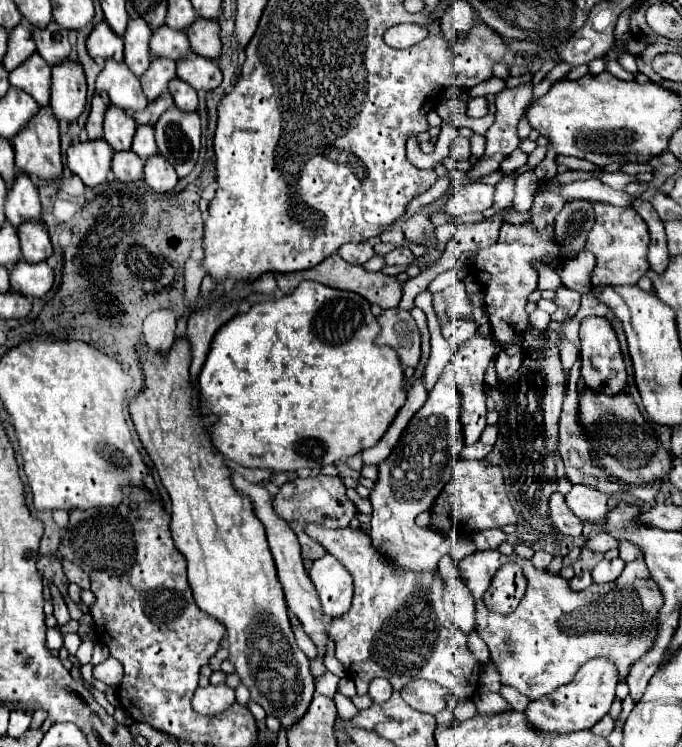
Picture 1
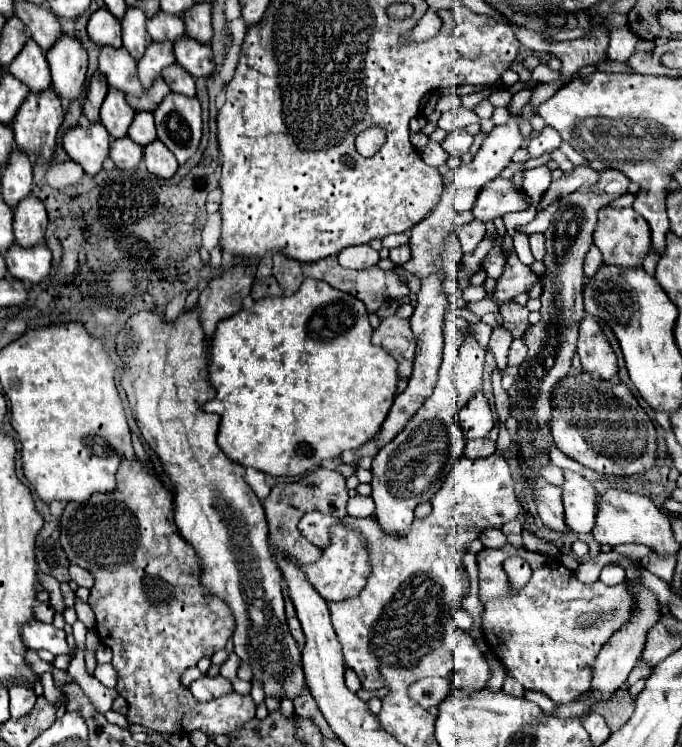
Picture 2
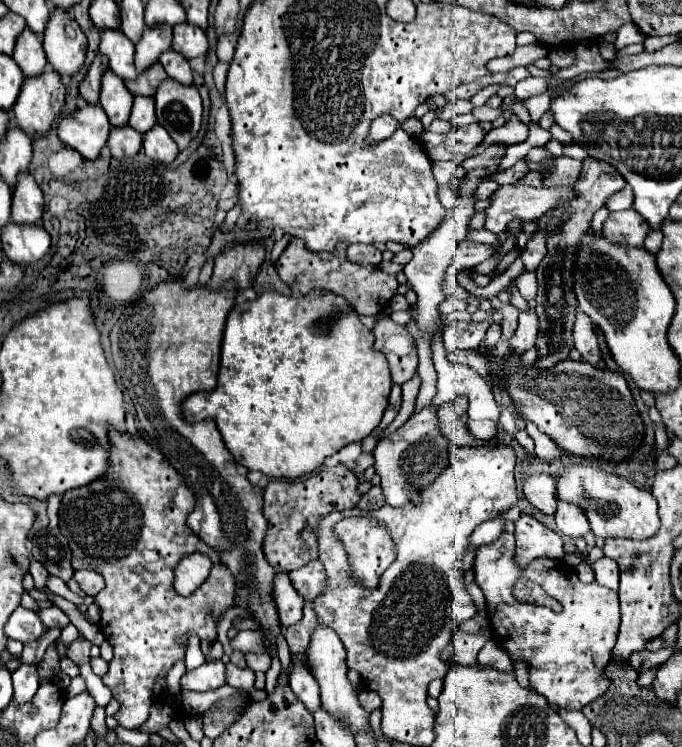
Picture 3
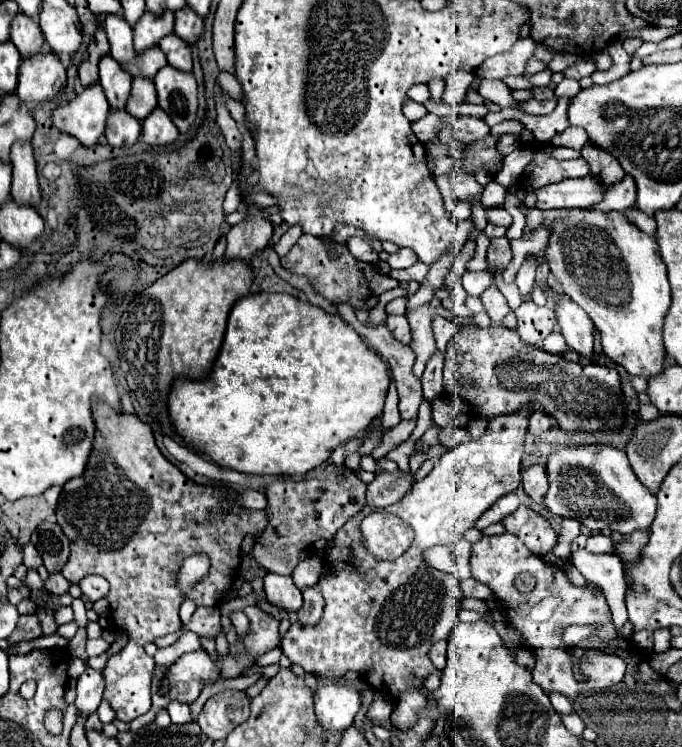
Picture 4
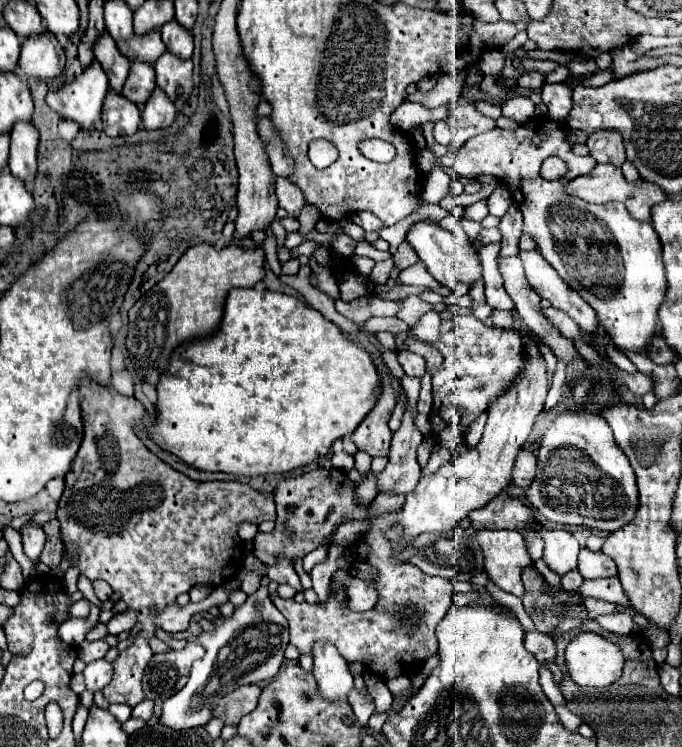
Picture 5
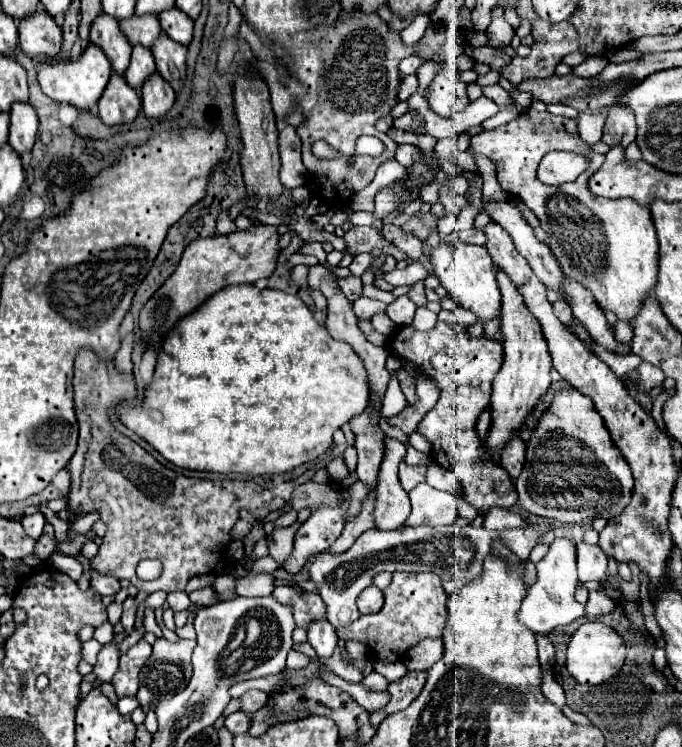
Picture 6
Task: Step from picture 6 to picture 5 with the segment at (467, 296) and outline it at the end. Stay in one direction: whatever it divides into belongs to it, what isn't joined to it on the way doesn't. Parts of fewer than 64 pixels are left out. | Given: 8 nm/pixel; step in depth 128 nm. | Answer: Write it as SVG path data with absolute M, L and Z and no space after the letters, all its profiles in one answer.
M420 220L420 222L412 224L410 230L406 232L406 242L414 248L414 252L418 254L418 258L426 264L428 272L440 284L444 284L448 288L454 288L456 282L468 282L468 284L472 284L482 274L482 266L478 262L478 254L470 246L468 238L466 236L456 236L454 232L438 226L436 220Z

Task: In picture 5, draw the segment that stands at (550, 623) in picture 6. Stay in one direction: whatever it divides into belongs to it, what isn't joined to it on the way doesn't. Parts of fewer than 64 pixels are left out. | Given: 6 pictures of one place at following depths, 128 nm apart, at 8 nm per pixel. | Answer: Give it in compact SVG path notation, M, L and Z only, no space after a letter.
M546 530L542 538L546 542L544 560L558 576L576 568L576 558L578 558L580 546L570 532L566 532L566 530Z

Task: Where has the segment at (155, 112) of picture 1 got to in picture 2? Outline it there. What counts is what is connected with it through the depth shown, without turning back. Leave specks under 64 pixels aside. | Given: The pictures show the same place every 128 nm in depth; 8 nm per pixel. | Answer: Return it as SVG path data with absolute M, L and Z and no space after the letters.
M156 80L156 84L152 84L152 88L148 88L144 92L144 96L140 98L132 98L126 96L126 102L136 110L136 112L154 112L158 108L158 104L164 100L164 96L170 94L168 84L164 84L164 80Z

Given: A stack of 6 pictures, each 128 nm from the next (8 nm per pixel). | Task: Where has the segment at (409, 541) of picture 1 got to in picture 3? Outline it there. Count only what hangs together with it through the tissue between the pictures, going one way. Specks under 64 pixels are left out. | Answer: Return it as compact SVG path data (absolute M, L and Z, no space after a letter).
M428 404L422 410L414 412L406 424L402 424L394 434L386 436L378 442L374 450L374 468L380 476L380 488L384 492L386 504L392 508L402 508L410 500L410 488L416 492L428 488L440 472L444 472L450 464L450 442L438 428L438 406Z

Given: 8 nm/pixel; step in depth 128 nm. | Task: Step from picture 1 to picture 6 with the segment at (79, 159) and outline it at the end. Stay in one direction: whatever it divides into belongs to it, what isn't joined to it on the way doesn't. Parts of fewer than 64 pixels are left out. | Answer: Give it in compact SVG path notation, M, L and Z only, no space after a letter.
M94 44L88 46L88 50L82 52L82 56L74 62L42 62L38 64L38 82L42 86L42 92L52 98L54 102L70 104L78 110L90 110L98 104L108 80L110 80L112 68L108 64L108 58L96 48Z

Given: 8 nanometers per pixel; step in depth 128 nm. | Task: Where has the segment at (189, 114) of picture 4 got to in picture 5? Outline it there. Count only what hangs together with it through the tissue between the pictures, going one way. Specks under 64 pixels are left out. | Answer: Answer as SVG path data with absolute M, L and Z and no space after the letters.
M164 52L154 64L158 88L172 100L178 112L184 110L184 104L192 96L192 60L180 60L170 52Z

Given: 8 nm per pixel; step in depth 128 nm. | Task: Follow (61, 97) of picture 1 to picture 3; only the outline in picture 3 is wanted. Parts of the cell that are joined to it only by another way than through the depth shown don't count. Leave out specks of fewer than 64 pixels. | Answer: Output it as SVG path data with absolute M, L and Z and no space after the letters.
M56 8L52 12L52 20L48 22L48 28L44 30L44 52L52 68L60 74L60 78L64 80L72 78L82 68L84 58L86 58L86 48L88 48L88 40L84 32L80 32L80 26L66 12L58 12Z

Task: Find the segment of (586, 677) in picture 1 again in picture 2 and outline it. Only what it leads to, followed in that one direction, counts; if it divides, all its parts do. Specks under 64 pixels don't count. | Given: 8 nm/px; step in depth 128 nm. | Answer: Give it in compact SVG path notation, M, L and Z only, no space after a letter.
M630 584L630 588L636 594L636 612L632 614L628 626L624 626L620 632L616 632L604 644L604 648L600 650L600 654L596 656L596 660L592 664L592 684L590 684L590 690L584 692L584 694L580 694L570 704L556 706L552 712L548 712L548 716L554 716L558 720L582 720L582 718L590 716L594 712L592 706L598 704L598 702L608 702L614 696L614 692L624 684L624 680L628 678L628 674L632 672L632 668L636 666L638 656L644 650L644 640L646 640L648 628L652 624L656 624L656 620L660 618L660 606L658 606L658 600L654 598L654 594L648 592L646 588L642 588L638 584Z

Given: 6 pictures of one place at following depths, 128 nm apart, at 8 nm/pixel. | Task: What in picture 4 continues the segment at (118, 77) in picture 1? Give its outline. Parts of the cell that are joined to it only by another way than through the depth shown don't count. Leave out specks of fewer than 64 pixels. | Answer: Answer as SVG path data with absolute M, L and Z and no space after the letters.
M106 16L104 30L110 42L110 56L120 64L134 62L136 52L132 48L132 28L122 20L122 16Z

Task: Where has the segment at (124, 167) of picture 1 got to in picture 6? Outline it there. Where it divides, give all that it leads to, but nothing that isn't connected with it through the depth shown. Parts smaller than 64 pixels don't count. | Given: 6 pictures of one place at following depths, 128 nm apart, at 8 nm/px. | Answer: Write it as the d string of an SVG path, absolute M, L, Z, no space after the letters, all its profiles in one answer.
M112 74L112 78L102 94L102 100L98 102L98 110L100 110L100 118L106 126L134 122L140 112L138 92L128 88L124 76Z

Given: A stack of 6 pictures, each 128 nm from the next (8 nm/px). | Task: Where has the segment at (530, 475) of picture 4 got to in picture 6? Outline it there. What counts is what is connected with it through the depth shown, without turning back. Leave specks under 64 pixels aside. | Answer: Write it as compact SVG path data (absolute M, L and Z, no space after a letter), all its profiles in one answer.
M516 436L510 444L508 444L508 450L502 452L502 458L500 458L500 464L502 468L506 468L506 472L510 474L512 480L516 480L524 468L524 462L526 462L526 444Z

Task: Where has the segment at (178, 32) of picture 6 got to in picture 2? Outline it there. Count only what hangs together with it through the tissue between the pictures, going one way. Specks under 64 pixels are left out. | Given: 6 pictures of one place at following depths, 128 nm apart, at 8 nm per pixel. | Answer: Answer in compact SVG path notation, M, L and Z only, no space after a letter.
M172 64L172 68L166 68L162 74L164 82L170 86L172 92L176 94L184 94L184 96L194 96L194 78L188 76L188 72L184 72L184 68L180 68L178 64Z

